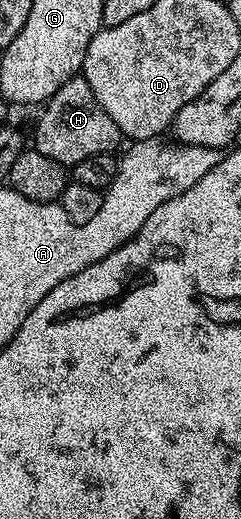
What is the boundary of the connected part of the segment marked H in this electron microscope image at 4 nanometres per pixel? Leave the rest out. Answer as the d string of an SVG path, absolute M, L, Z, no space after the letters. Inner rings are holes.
M83 76L66 80L41 110L44 111L36 122L34 149L65 168L76 166L89 156L112 154L115 146L122 142L118 124L114 124L114 120L106 116L106 108L94 100L94 92L90 92L90 84L86 84Z

